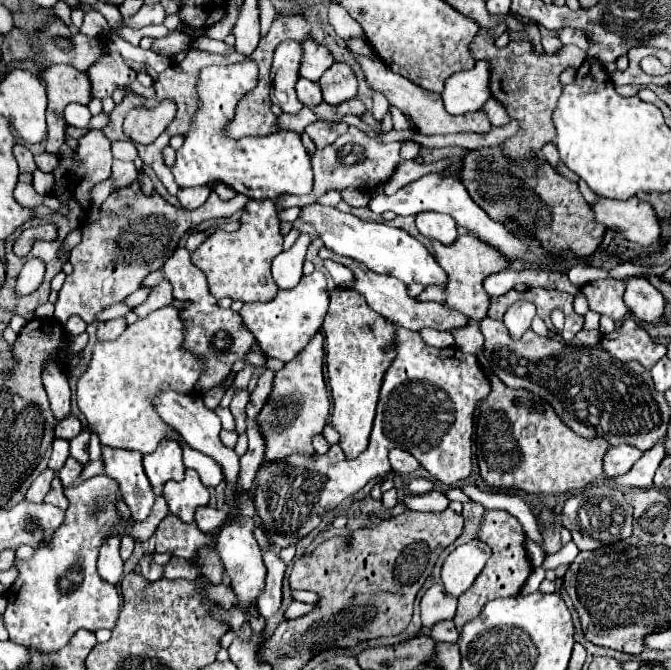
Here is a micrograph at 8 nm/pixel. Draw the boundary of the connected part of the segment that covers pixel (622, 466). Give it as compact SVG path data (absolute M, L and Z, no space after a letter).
M611 446L605 452L605 460L603 460L603 474L613 478L613 476L621 476L625 472L631 470L631 466L639 460L643 452L633 448L633 446Z

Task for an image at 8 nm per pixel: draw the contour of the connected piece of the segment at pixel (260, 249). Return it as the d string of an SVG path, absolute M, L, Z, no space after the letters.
M249 200L241 214L241 228L233 234L215 230L207 240L191 254L193 266L197 266L209 284L209 292L215 298L231 298L241 302L267 302L277 294L277 284L271 276L271 260L283 250L283 236L279 232L279 218L271 200Z

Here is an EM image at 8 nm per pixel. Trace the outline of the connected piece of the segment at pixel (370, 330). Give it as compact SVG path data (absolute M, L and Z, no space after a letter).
M345 288L333 290L323 334L327 342L327 380L333 396L331 426L341 434L339 444L347 458L357 458L369 444L381 380L397 354L395 332L397 328L373 312L359 292Z

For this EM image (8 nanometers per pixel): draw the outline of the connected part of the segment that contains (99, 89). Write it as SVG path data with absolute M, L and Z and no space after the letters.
M105 50L105 54L89 68L91 84L93 84L93 96L105 98L111 96L113 90L123 88L125 84L135 80L135 70L131 70L119 52Z

